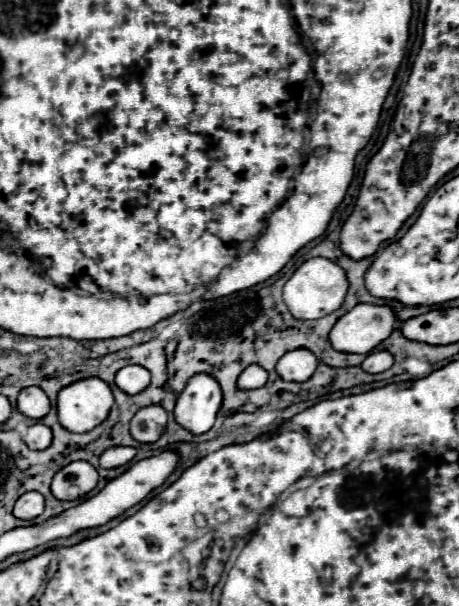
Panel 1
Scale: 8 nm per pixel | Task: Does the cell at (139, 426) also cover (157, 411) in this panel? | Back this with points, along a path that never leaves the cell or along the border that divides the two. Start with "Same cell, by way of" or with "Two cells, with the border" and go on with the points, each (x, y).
Same cell, by way of (144, 414)

